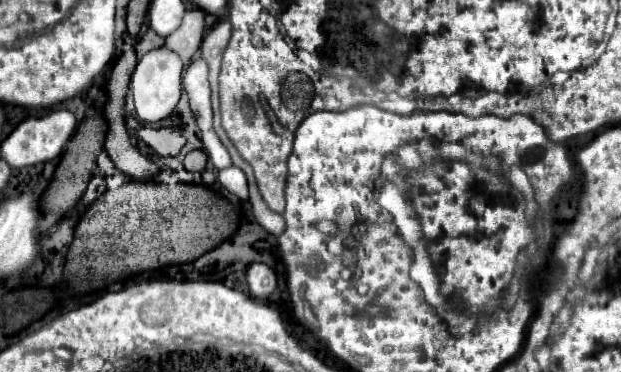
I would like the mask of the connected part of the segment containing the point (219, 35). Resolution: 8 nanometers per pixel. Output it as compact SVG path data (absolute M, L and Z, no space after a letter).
M221 19L203 39L201 43L201 57L209 65L209 83L211 83L211 103L213 103L213 129L217 129L217 115L219 115L219 97L217 97L217 75L219 63L223 59L223 51L231 37L231 23Z

